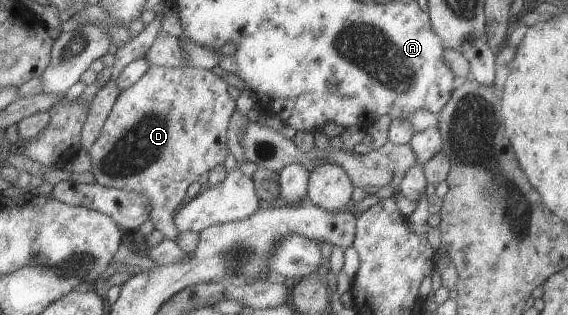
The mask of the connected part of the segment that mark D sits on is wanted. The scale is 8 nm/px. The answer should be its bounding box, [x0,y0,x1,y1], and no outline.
[89,64,237,241]

